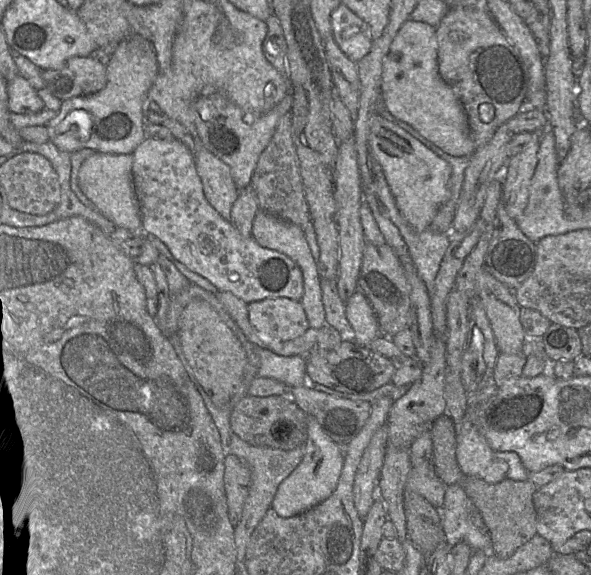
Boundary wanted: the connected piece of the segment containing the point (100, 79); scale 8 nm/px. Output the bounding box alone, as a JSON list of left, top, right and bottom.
[42,55,107,99]

